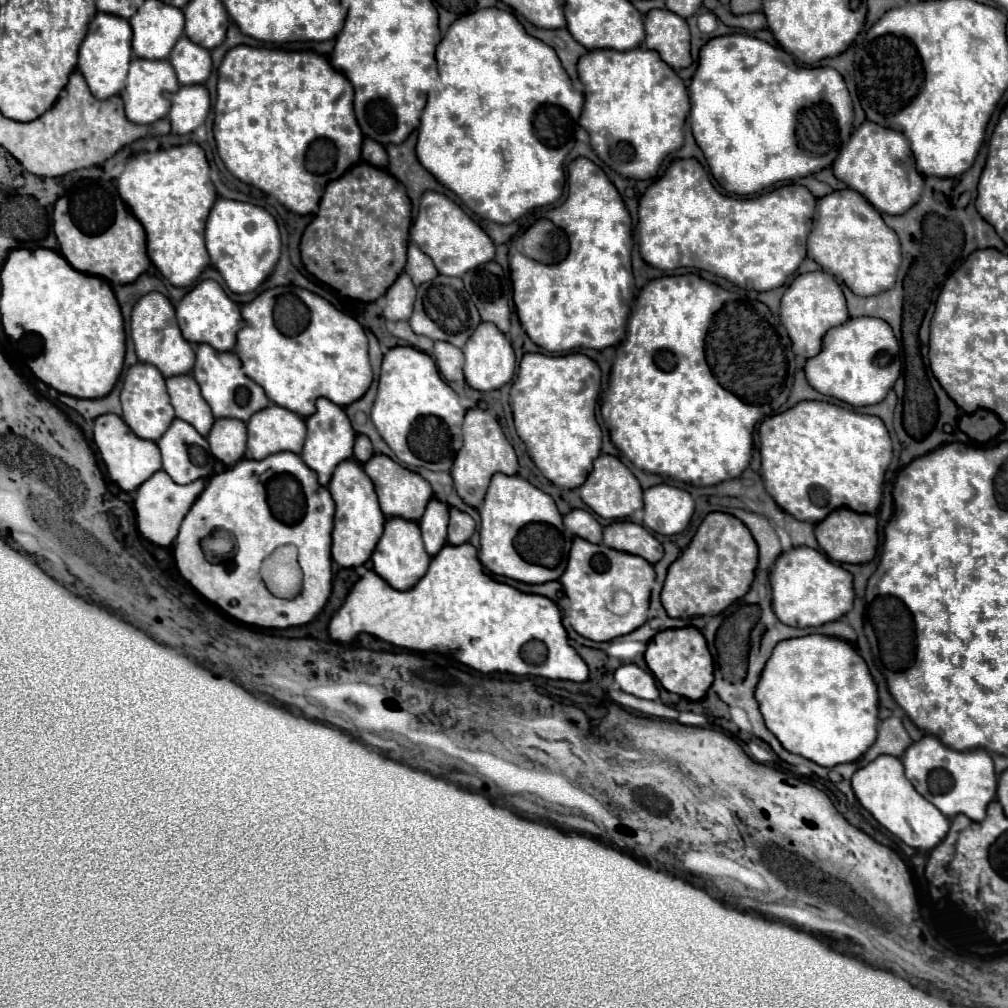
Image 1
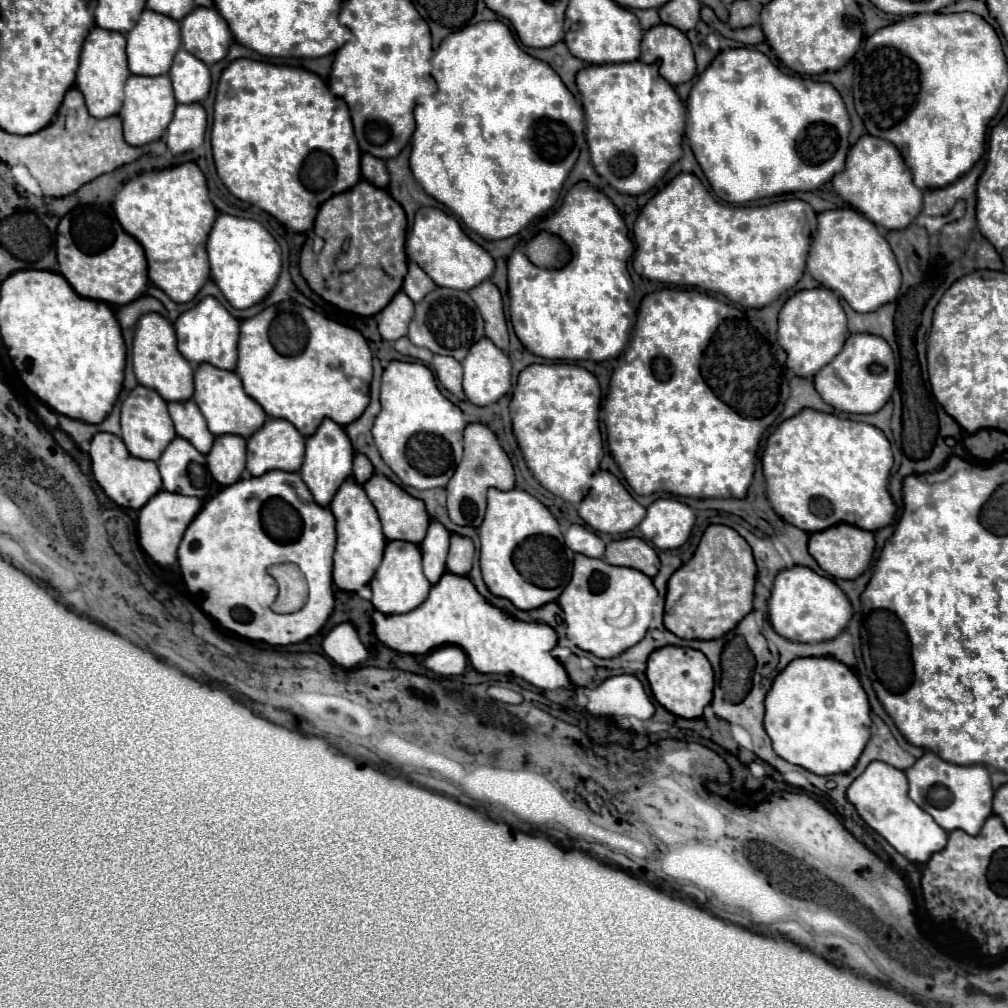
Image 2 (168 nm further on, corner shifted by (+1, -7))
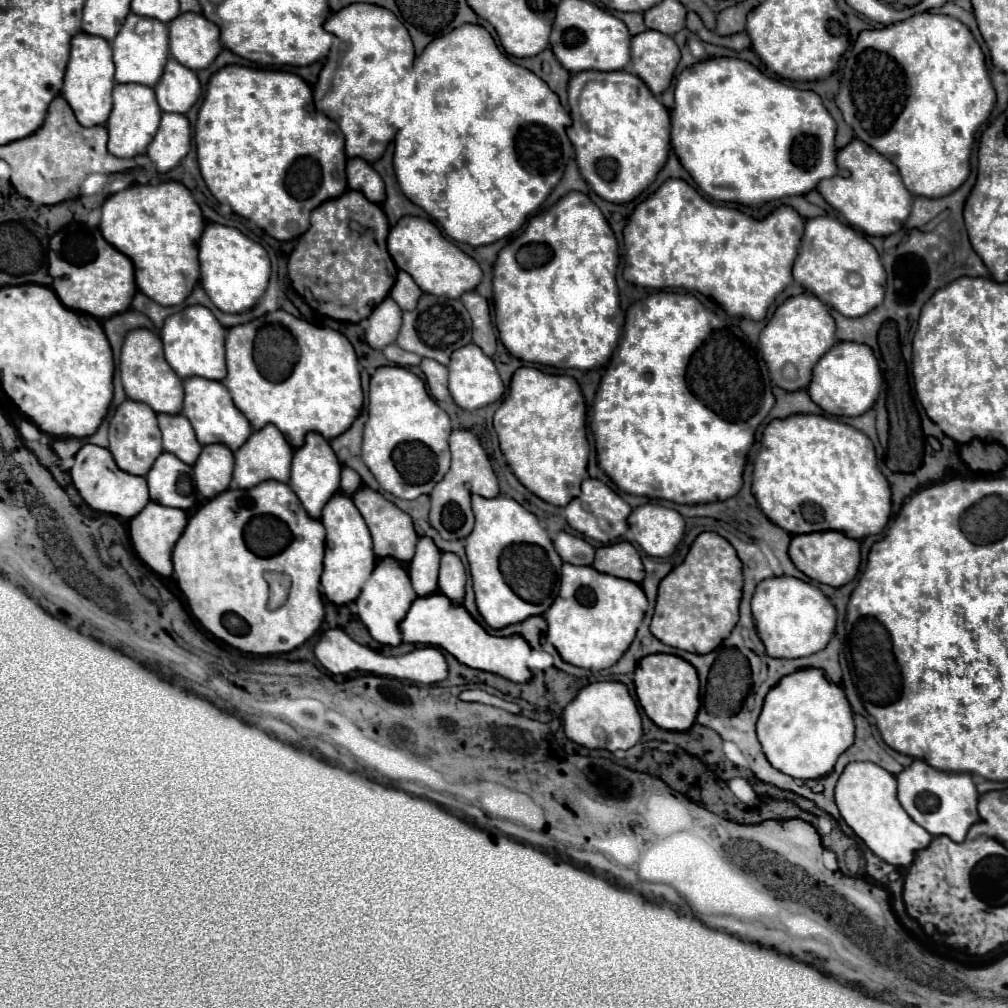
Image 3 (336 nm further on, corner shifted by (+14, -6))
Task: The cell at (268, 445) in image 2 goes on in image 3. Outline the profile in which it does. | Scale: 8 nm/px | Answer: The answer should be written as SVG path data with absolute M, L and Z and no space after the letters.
M264 426L258 432L252 432L252 436L246 440L246 444L234 452L236 466L234 466L234 484L240 490L250 490L252 486L266 482L266 480L278 480L288 484L288 470L292 464L292 446L286 442L286 438L276 430L276 426Z

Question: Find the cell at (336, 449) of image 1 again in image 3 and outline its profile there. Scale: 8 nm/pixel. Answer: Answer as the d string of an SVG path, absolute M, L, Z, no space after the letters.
M310 432L306 436L306 444L294 452L290 488L300 498L302 506L306 508L310 518L320 520L320 510L324 508L328 498L332 498L332 494L338 492L338 488L340 488L340 470L342 470L342 466L340 466L336 454L332 452L328 440L324 440L316 432Z

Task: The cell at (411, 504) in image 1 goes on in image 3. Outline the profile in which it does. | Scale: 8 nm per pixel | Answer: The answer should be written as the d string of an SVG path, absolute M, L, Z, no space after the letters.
M362 486L354 496L352 496L356 508L360 510L362 518L366 520L368 528L370 528L370 534L372 534L372 540L374 540L374 554L378 558L394 558L398 560L400 564L408 564L412 560L412 554L414 554L414 548L416 548L416 542L418 542L418 536L412 528L412 518L398 510L392 502L388 502L382 494Z

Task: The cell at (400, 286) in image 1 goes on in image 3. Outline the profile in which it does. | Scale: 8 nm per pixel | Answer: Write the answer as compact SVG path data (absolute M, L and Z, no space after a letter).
M386 298L372 314L362 320L360 325L364 328L364 340L370 348L382 350L384 346L396 342L398 330L402 324L402 310L396 306L392 298Z

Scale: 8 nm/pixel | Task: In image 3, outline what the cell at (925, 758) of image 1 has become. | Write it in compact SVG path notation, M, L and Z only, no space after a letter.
M914 760L898 776L898 800L908 816L928 830L932 836L948 836L954 842L962 842L974 822L978 822L978 792L970 774L950 774L928 766L922 760Z

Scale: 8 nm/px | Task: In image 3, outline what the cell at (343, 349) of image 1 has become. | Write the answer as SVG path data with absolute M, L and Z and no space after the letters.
M284 310L227 331L228 376L222 384L254 430L274 424L292 448L300 448L308 432L318 432L332 440L344 434L358 418L364 402L358 358L348 338L340 332L318 328Z

